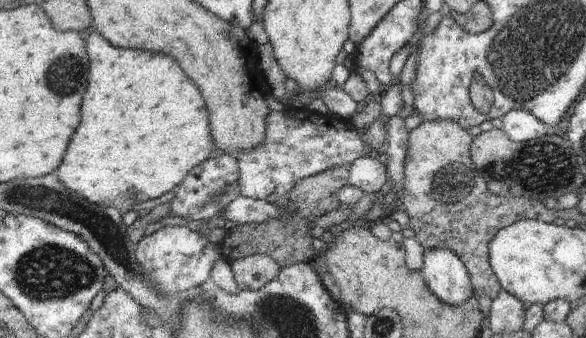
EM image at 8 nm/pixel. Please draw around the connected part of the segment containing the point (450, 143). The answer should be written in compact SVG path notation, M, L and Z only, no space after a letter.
M446 119L421 121L419 126L409 131L408 150L404 163L404 192L400 202L409 218L408 227L416 234L415 240L420 242L425 249L451 250L464 263L476 298L488 296L494 300L503 290L489 263L489 244L496 233L519 220L536 219L545 223L554 223L556 218L566 220L566 210L550 212L548 208L544 208L544 204L540 206L538 202L534 202L532 206L532 200L496 196L489 189L489 183L482 180L478 168L472 162L470 145L473 138L459 124Z

